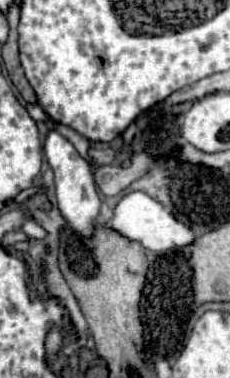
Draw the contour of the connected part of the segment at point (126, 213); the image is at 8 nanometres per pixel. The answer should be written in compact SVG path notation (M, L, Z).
M130 192L116 204L114 218L112 218L112 228L116 232L120 232L122 236L140 242L146 250L152 250L152 252L176 250L176 248L194 244L194 240L196 240L196 234L188 224L176 220L172 212L168 212L158 200L150 198L144 192Z

